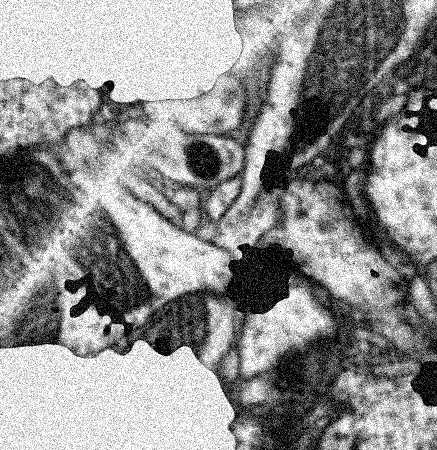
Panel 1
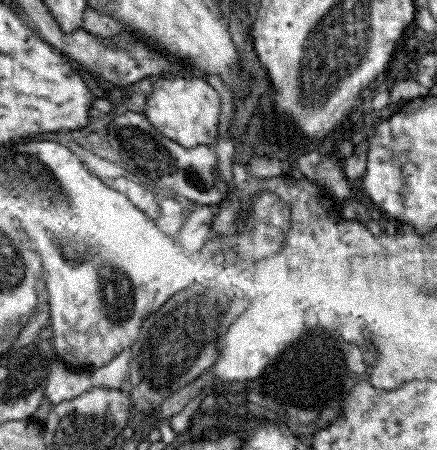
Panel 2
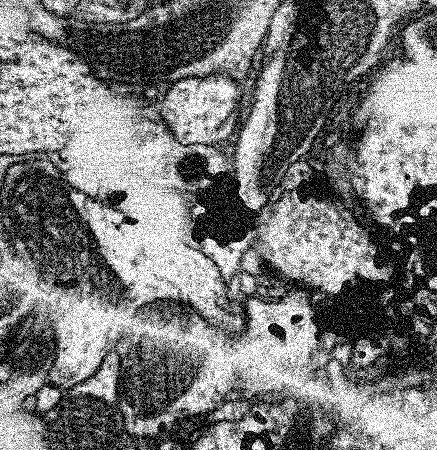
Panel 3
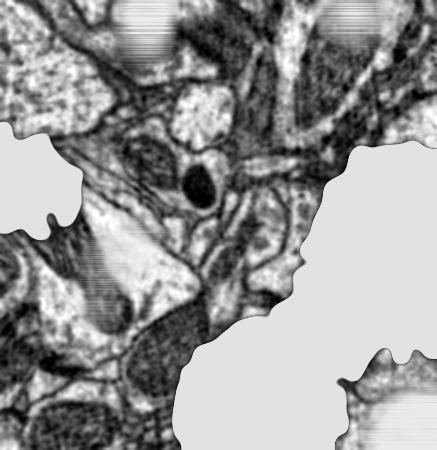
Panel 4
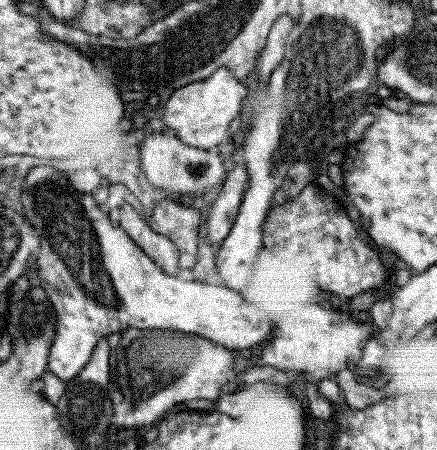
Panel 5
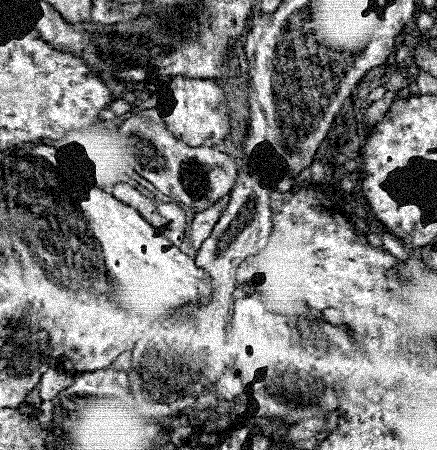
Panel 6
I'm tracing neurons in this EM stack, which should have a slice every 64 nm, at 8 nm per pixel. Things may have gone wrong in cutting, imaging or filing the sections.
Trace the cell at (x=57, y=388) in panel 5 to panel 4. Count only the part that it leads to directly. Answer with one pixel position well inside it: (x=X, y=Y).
(x=42, y=383)

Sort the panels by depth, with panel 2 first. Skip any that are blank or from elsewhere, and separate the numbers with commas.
2, 4, 6, 1, 3, 5

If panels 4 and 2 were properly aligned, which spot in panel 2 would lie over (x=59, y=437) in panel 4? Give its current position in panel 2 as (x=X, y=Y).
(x=77, y=441)

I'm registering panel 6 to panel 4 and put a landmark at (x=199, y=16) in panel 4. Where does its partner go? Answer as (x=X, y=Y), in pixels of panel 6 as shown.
(x=183, y=15)

